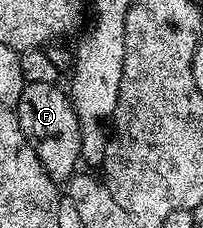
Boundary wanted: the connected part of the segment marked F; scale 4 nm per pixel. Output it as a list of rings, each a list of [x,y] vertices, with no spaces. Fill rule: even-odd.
[[[25,82],[16,112],[20,127],[30,140],[30,145],[46,169],[46,174],[56,183],[66,183],[79,168],[78,156],[82,153],[84,126],[78,119],[74,102],[70,100],[67,90],[58,88],[55,83]]]

